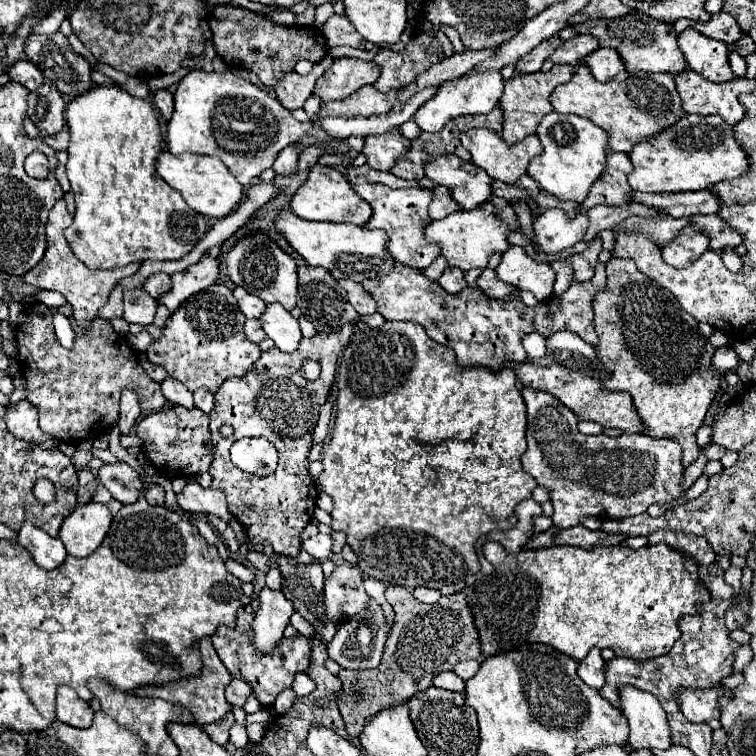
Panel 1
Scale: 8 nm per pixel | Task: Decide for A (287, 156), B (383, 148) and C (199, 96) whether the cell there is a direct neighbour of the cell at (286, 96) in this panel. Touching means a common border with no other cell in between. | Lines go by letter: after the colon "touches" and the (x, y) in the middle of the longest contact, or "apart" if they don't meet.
A: apart
B: apart
C: touches (281, 104)

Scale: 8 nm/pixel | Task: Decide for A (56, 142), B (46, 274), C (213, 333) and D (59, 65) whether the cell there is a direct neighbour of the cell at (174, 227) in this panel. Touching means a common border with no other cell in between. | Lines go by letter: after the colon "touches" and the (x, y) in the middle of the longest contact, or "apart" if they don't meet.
A: touches (69, 136)
B: touches (83, 262)
C: apart
D: touches (84, 92)

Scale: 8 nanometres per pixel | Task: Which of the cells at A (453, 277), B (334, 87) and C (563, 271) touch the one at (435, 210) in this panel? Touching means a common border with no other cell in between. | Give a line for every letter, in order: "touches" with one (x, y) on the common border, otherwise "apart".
A: apart
B: apart
C: apart

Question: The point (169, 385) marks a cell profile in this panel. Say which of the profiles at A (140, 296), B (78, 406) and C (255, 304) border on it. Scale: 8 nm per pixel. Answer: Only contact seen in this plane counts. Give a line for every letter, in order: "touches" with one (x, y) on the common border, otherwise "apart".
A: apart
B: touches (163, 394)
C: apart

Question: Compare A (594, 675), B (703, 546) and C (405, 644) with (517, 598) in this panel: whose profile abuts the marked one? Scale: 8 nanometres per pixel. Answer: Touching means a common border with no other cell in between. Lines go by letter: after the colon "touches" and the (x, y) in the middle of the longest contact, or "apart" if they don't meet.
A: touches (589, 651)
B: touches (676, 550)
C: touches (473, 623)

